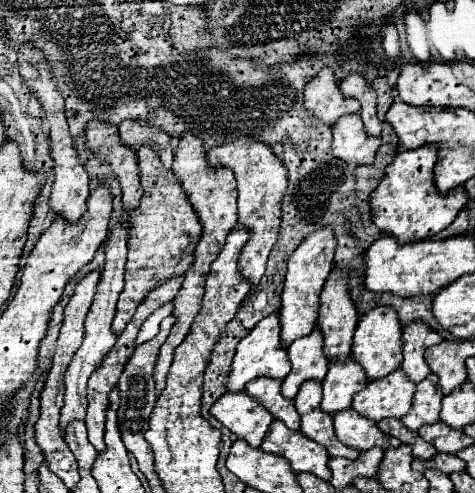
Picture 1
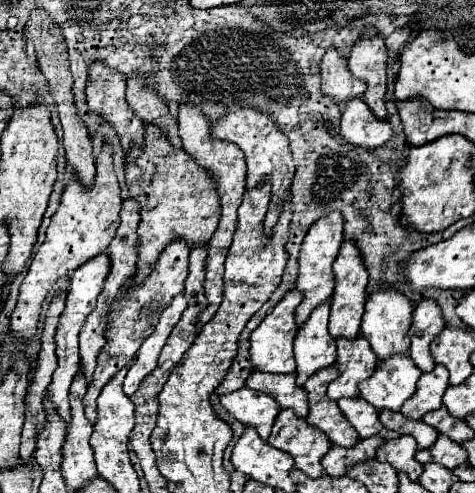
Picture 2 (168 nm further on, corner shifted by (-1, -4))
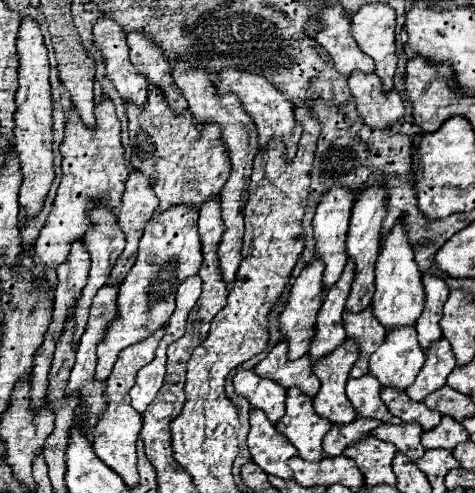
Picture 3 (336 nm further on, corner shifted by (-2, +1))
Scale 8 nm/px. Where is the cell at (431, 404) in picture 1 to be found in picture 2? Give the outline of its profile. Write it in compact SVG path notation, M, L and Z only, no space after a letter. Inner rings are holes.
M437 365L431 373L423 373L417 381L417 391L405 401L401 413L413 421L419 421L425 413L441 409L441 397L449 387L449 373L443 365Z

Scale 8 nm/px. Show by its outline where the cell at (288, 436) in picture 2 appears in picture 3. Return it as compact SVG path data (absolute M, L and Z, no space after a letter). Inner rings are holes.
M290 388L286 396L286 414L276 424L296 448L298 456L308 462L318 462L324 456L322 438L330 430L330 420L318 416L312 406L312 398L300 388Z

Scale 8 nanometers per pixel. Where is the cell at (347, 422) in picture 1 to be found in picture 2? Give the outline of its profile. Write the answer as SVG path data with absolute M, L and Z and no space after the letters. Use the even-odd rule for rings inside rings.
M359 397L357 399L341 399L341 401L337 401L337 405L361 439L367 439L373 435L379 435L385 441L399 437L395 431L389 431L381 425L377 409L373 409L373 405L369 405L367 401L361 401Z

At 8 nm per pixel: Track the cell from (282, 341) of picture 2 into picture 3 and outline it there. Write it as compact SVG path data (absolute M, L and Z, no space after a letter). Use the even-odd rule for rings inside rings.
M314 258L298 276L296 284L290 290L288 304L280 314L280 334L284 340L288 340L290 360L298 360L306 354L306 348L310 346L310 336L314 336L314 320L320 306L322 306L322 260Z

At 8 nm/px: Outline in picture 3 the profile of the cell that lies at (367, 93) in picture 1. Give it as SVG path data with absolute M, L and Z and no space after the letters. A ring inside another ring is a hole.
M380 2L364 4L358 14L352 16L352 36L374 62L386 90L392 90L392 78L396 72L396 44L394 44L396 12Z

